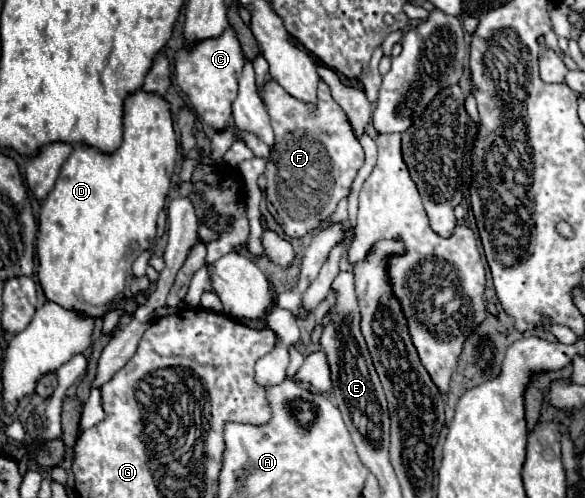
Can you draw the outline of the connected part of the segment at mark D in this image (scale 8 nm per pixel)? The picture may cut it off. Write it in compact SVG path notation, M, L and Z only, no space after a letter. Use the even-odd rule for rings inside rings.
M138 89L134 93L130 93L124 99L124 139L122 145L114 151L114 153L102 153L100 149L86 145L86 143L76 143L74 151L70 153L70 157L64 161L60 175L54 183L54 189L50 191L50 195L42 201L42 209L40 209L40 225L38 225L38 239L36 239L36 249L38 249L38 279L40 285L44 289L44 295L48 301L54 301L66 309L78 309L84 311L88 315L96 315L102 317L106 315L106 311L114 305L116 295L130 295L130 283L132 283L132 263L134 259L146 251L152 243L152 239L156 237L156 219L158 213L164 209L164 201L170 189L170 177L174 173L174 165L176 165L176 155L178 155L178 137L174 133L174 125L172 125L172 115L170 115L170 103L162 97L162 95L146 95L146 91Z

